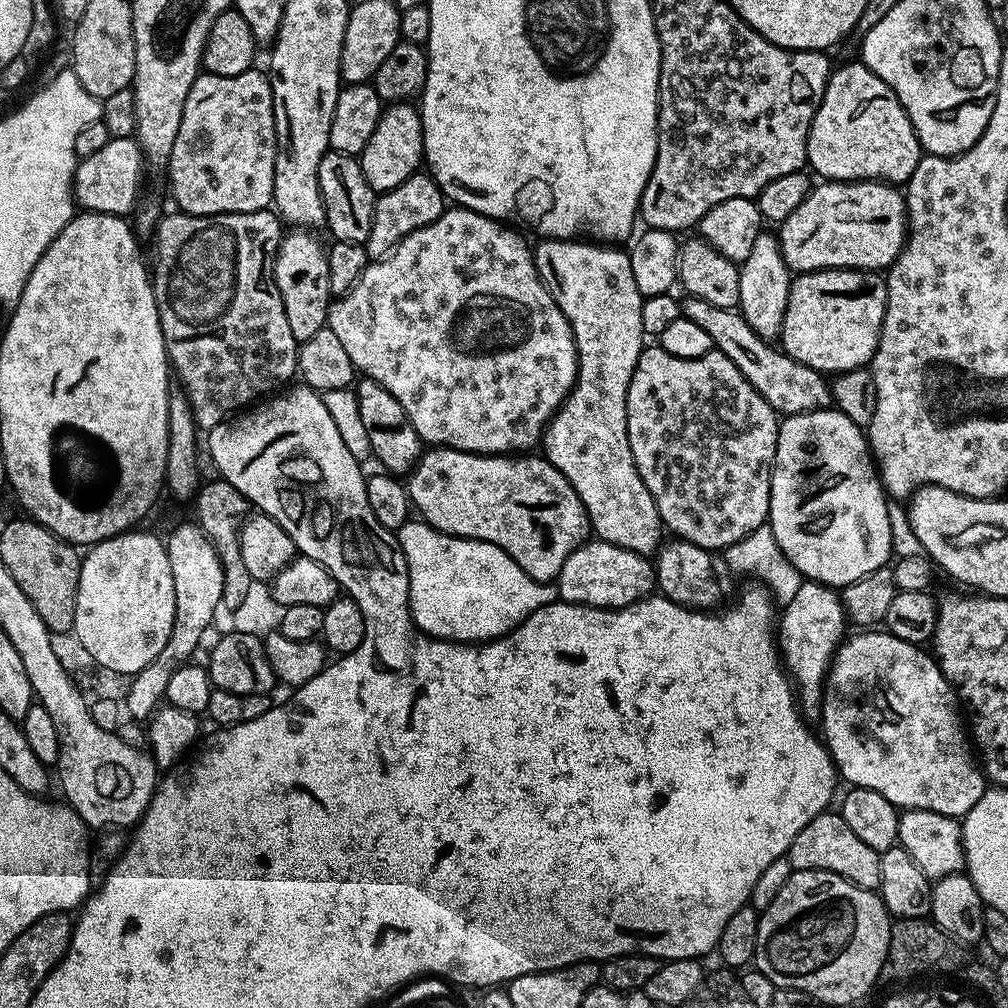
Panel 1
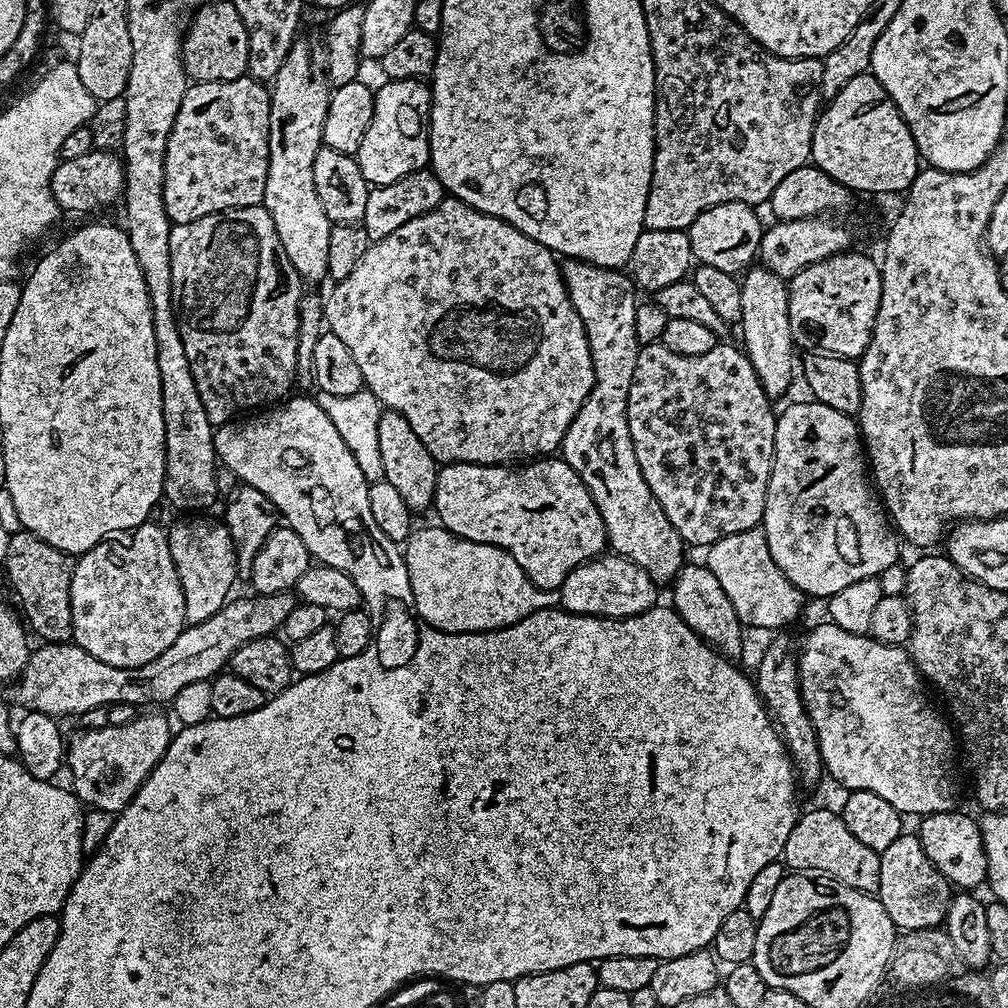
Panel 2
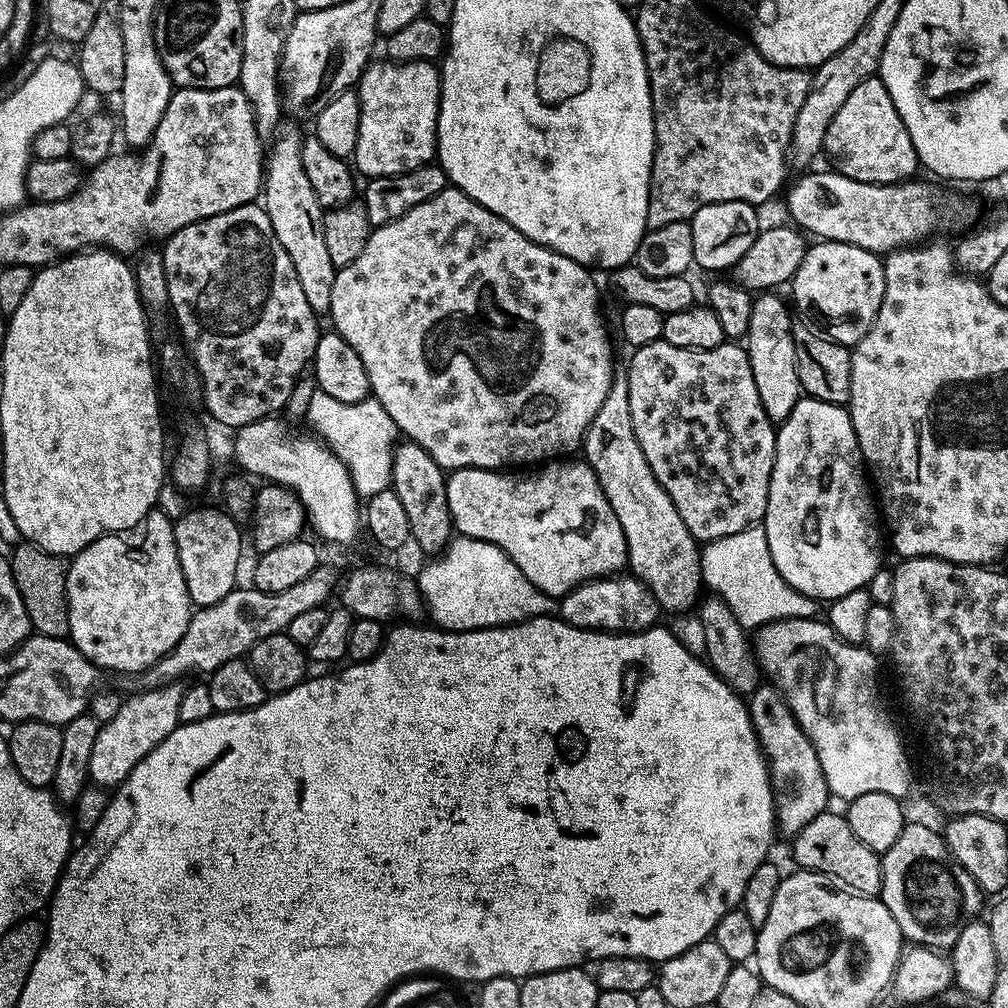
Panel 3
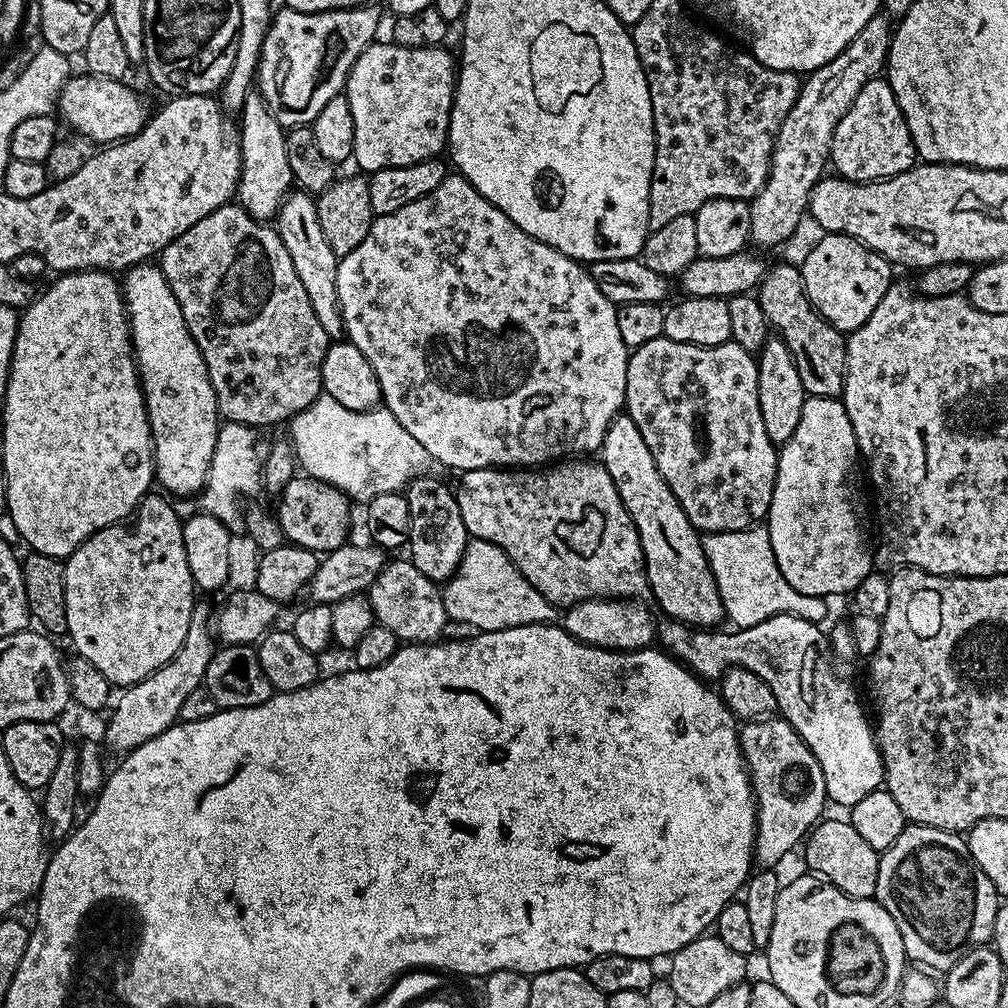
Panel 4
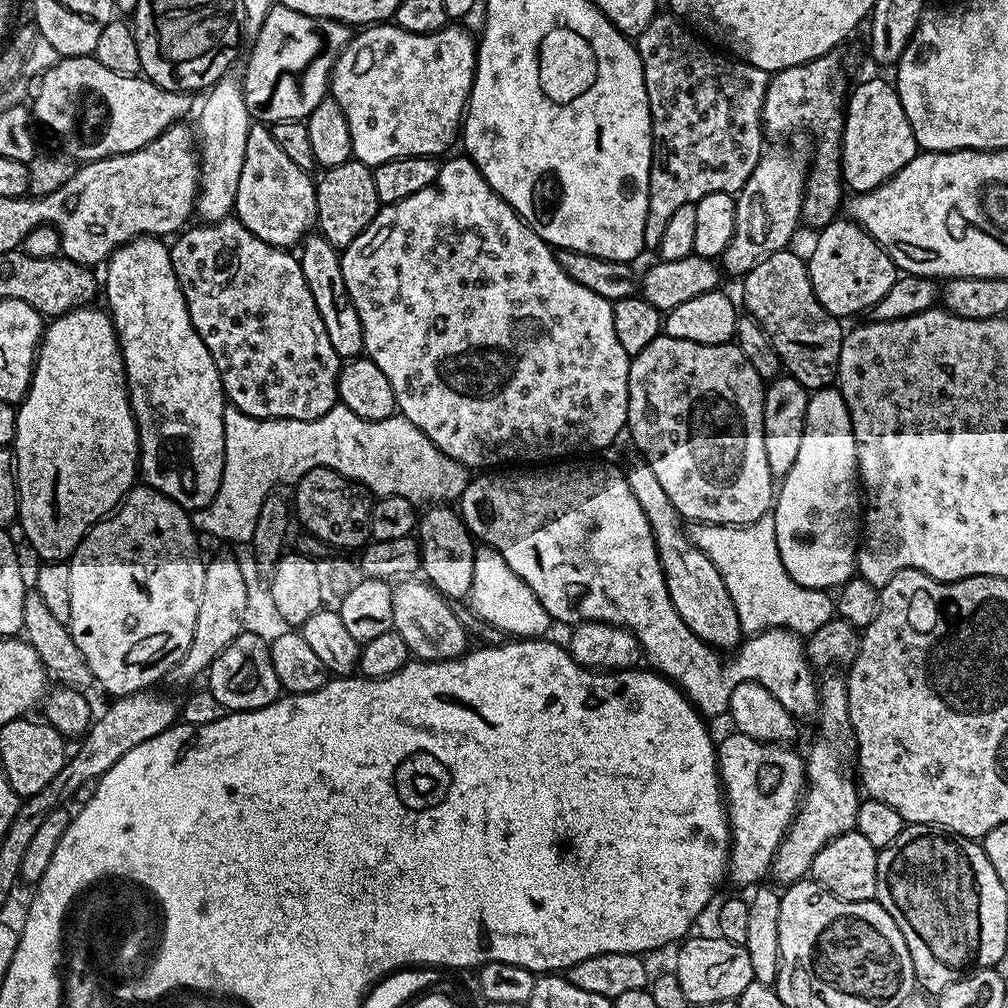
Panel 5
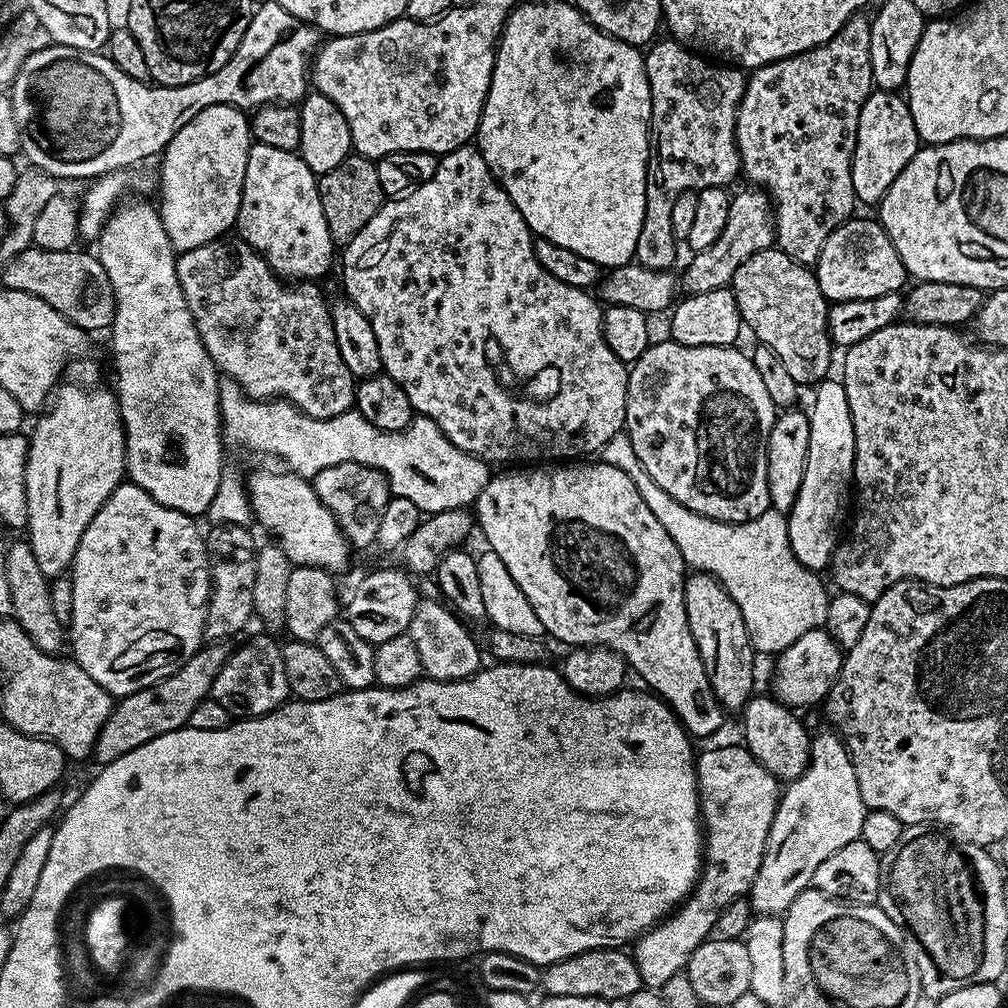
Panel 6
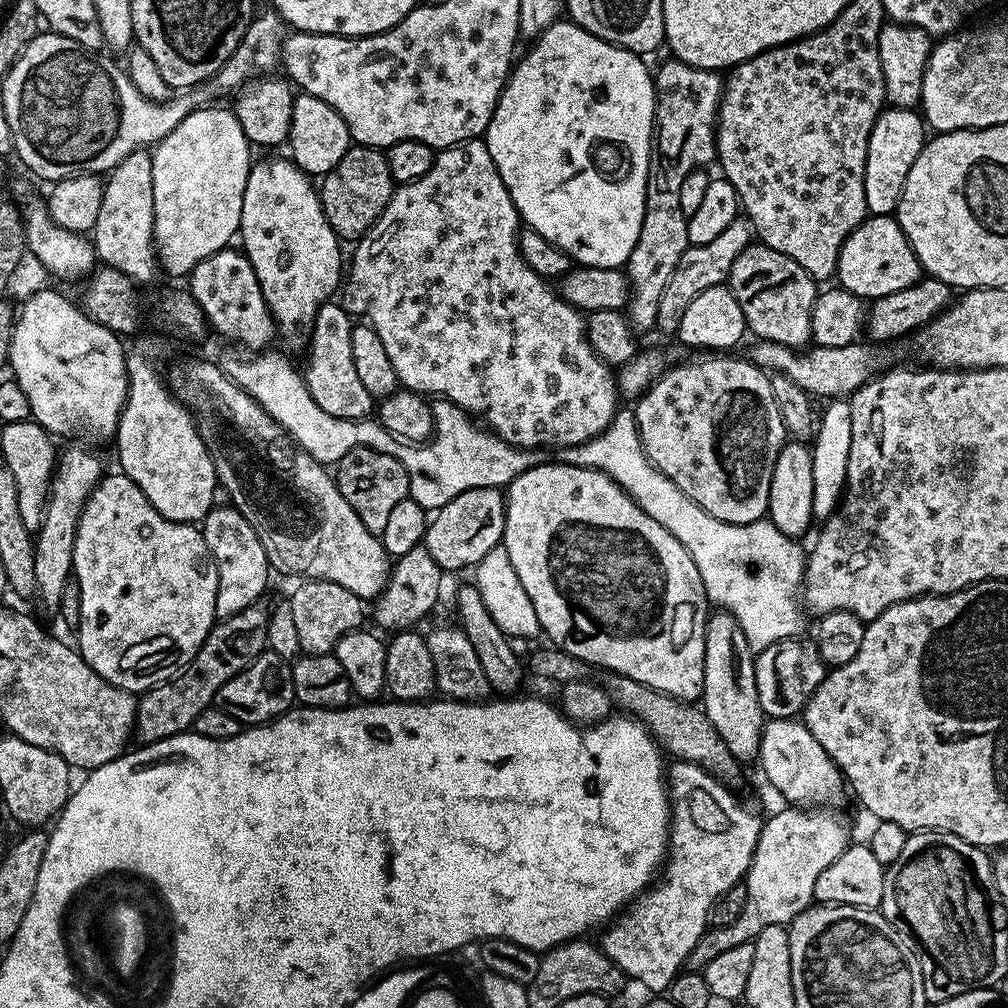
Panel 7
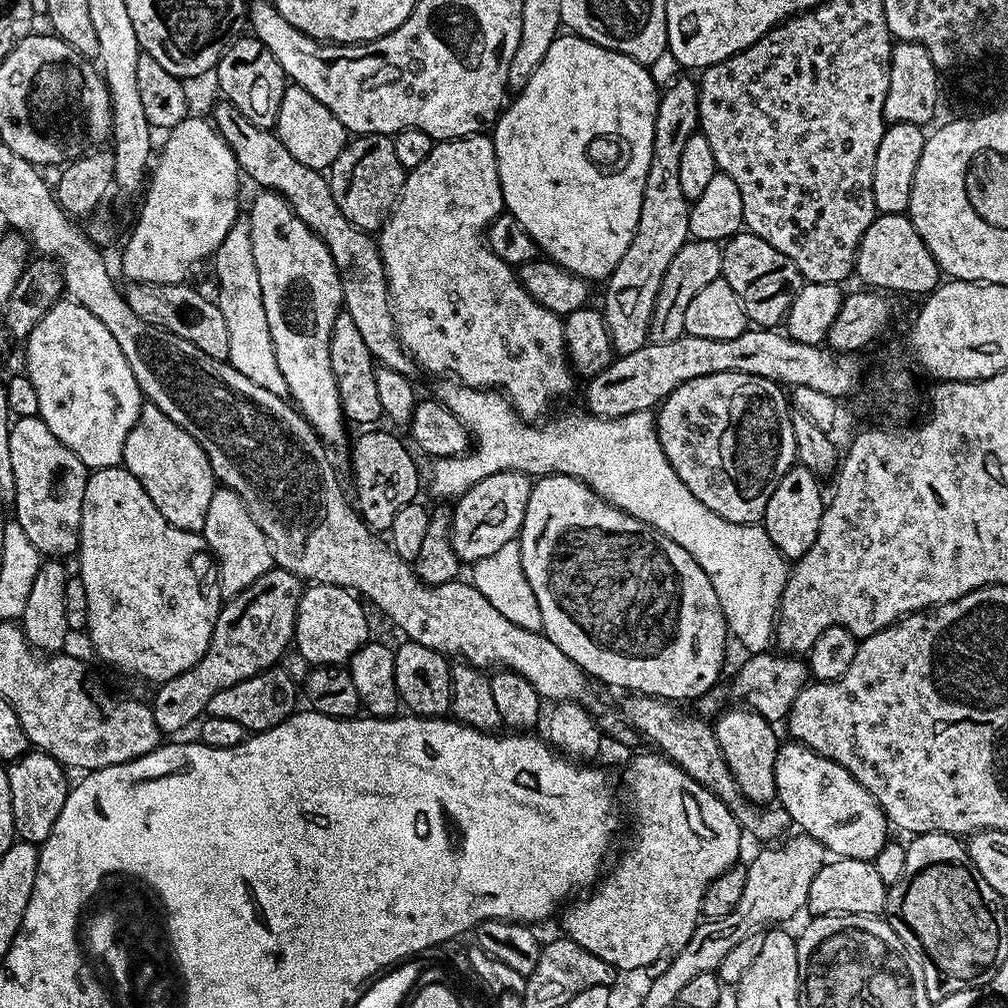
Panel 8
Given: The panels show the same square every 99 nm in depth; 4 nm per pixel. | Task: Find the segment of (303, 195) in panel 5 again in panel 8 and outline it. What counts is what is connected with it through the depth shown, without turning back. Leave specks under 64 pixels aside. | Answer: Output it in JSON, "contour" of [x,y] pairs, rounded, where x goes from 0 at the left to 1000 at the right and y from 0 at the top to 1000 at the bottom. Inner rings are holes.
{"contour":[[[255,189],[250,207],[244,210],[248,224],[248,244],[252,246],[252,264],[256,264],[256,284],[260,284],[260,304],[264,304],[264,319],[268,319],[268,335],[272,339],[272,355],[280,375],[284,375],[286,393],[299,413],[321,438],[322,441],[337,440],[341,437],[341,408],[337,402],[335,383],[327,363],[327,335],[331,315],[341,305],[341,289],[331,256],[317,236],[312,232],[296,212],[283,200],[277,190]]]}

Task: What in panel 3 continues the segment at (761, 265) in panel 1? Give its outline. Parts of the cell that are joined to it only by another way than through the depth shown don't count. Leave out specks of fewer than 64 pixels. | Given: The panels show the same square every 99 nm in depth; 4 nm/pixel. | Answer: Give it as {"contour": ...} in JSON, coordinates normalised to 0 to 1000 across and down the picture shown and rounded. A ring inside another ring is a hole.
{"contour":[[[759,288],[747,297],[740,348],[744,367],[748,371],[748,383],[752,383],[752,395],[756,395],[756,407],[760,407],[767,419],[776,419],[796,396],[796,386],[790,366],[790,340],[786,334],[787,311],[780,298],[778,303],[777,296],[770,293],[774,292]]]}

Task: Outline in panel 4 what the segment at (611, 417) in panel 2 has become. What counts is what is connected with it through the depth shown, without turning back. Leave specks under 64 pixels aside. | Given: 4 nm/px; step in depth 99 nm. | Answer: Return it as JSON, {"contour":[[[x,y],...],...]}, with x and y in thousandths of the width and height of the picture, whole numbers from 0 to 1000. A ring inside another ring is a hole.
{"contour":[[[622,411],[611,413],[605,419],[593,456],[605,470],[633,526],[645,591],[651,594],[650,602],[663,610],[660,612],[684,621],[702,625],[713,620],[710,618],[719,614],[718,602],[698,549],[695,529],[681,514],[673,494],[669,494],[665,482],[661,482],[657,470],[653,470],[641,435],[637,435],[633,423],[629,423]]]}

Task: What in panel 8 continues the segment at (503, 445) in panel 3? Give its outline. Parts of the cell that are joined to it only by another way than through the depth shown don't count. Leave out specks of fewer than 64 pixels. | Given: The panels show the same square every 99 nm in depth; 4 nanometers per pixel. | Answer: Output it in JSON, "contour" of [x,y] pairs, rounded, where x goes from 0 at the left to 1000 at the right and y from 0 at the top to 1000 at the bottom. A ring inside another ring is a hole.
{"contour":[[[484,133],[470,135],[455,135],[453,139],[438,139],[430,142],[423,161],[408,168],[401,176],[401,189],[389,208],[389,213],[382,218],[381,225],[375,230],[375,245],[377,255],[381,261],[381,275],[385,278],[385,298],[389,302],[389,314],[393,320],[393,330],[401,348],[409,354],[414,362],[417,361],[425,369],[430,369],[433,375],[448,374],[464,385],[478,385],[481,387],[495,387],[503,393],[512,412],[521,419],[536,419],[545,412],[544,404],[551,397],[563,393],[567,389],[569,370],[567,362],[563,359],[563,348],[560,342],[560,319],[551,313],[542,304],[530,300],[526,292],[522,292],[520,283],[517,282],[515,273],[510,269],[509,263],[498,260],[494,252],[490,252],[482,241],[482,227],[485,222],[498,213],[501,209],[500,193],[494,177],[492,164],[492,150],[488,144],[488,136]]]}

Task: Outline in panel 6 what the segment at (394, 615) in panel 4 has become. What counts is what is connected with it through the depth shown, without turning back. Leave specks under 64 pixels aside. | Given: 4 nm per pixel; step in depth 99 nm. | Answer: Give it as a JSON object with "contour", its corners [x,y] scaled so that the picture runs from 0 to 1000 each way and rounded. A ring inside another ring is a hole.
{"contour":[[[418,594],[411,605],[411,613],[407,613],[404,631],[409,634],[411,641],[415,641],[415,653],[419,653],[421,671],[426,675],[461,675],[475,667],[478,662],[476,656],[477,640],[472,640],[470,632],[464,628],[465,620],[457,615],[447,603],[441,601],[436,594]]]}

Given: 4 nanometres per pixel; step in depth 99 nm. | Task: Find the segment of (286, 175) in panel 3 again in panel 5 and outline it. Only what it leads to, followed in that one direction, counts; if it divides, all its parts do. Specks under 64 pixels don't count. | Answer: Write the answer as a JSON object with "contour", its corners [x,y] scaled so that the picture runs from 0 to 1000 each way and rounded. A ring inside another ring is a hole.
{"contour":[[[316,232],[307,233],[296,250],[304,284],[308,284],[308,292],[312,292],[312,300],[315,304],[315,312],[319,312],[319,323],[323,323],[327,343],[331,343],[338,358],[344,359],[354,356],[361,349],[361,332],[355,308],[351,308],[351,300],[343,288],[343,276],[339,276],[337,255],[335,247],[327,244],[327,240],[323,240],[323,236]]]}

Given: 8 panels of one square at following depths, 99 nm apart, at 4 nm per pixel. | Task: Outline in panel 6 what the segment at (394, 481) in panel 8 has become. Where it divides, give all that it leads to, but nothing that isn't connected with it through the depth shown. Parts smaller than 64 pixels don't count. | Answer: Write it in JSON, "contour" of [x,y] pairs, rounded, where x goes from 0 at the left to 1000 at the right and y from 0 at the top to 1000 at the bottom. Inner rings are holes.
{"contour":[[[335,458],[335,462],[323,462],[323,466],[315,466],[315,470],[309,473],[308,479],[323,506],[333,512],[346,541],[354,546],[368,545],[373,539],[375,518],[379,518],[379,506],[383,506],[387,495],[385,473],[374,464],[362,460]]]}

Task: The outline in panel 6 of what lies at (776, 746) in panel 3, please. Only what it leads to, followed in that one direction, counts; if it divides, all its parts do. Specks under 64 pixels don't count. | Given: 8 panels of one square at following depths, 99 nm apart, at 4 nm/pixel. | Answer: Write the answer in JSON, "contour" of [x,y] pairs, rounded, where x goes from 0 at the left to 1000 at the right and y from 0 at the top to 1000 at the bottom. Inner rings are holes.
{"contour":[[[731,738],[702,742],[695,750],[693,747],[689,751],[690,780],[694,788],[694,809],[698,827],[694,871],[683,892],[674,901],[663,906],[654,917],[644,921],[630,934],[629,951],[633,958],[633,966],[637,966],[641,980],[653,982],[668,966],[682,961],[685,946],[688,946],[688,942],[692,942],[692,938],[696,938],[696,935],[707,928],[712,907],[716,907],[716,903],[724,899],[724,895],[741,890],[745,886],[748,871],[752,867],[752,859],[756,859],[764,819],[768,815],[770,802],[774,799],[776,778],[762,767],[760,760],[756,760],[756,756],[752,756],[741,741]]]}

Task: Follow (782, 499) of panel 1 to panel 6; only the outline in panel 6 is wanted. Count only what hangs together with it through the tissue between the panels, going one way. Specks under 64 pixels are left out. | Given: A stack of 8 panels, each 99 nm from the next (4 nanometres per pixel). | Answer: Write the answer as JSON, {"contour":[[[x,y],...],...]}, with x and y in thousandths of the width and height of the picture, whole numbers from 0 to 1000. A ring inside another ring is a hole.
{"contour":[[[818,375],[809,382],[810,394],[802,409],[804,419],[804,442],[796,474],[796,486],[785,508],[781,509],[784,542],[796,558],[807,565],[820,564],[825,558],[825,549],[831,539],[829,515],[837,503],[842,503],[847,488],[845,467],[849,457],[849,432],[843,415],[843,399],[832,376]]]}

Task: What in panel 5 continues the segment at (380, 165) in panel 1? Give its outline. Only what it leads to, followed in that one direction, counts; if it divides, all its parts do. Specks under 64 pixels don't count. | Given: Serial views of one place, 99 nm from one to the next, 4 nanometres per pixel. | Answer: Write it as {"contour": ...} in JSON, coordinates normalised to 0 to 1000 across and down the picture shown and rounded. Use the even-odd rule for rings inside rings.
{"contour":[[[378,22],[362,27],[354,31],[345,45],[339,50],[339,54],[331,62],[329,77],[327,80],[328,98],[339,105],[339,113],[343,113],[343,121],[347,125],[347,141],[349,142],[349,154],[360,163],[372,165],[379,161],[394,159],[397,155],[427,155],[436,156],[436,151],[440,151],[448,142],[453,142],[454,128],[457,126],[460,112],[464,106],[464,94],[468,92],[468,78],[472,72],[472,45],[470,36],[459,32],[456,26],[441,26],[433,32],[408,33],[407,30],[399,29],[392,22]]]}

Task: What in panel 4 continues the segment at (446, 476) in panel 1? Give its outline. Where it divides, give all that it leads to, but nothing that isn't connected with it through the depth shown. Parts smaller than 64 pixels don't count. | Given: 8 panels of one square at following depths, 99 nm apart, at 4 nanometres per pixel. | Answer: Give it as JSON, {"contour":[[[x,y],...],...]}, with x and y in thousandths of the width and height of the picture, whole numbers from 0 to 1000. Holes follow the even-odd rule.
{"contour":[[[563,454],[559,458],[549,459],[547,462],[536,462],[531,466],[501,466],[499,464],[475,464],[459,469],[455,473],[456,484],[451,485],[454,506],[458,510],[458,518],[462,518],[462,526],[465,533],[473,536],[481,536],[494,541],[502,551],[512,559],[512,564],[523,573],[546,598],[553,601],[566,601],[584,593],[593,595],[625,595],[635,593],[644,586],[643,570],[639,564],[639,551],[637,550],[637,538],[633,534],[633,526],[605,474],[605,470],[599,465],[598,460],[587,454]]]}

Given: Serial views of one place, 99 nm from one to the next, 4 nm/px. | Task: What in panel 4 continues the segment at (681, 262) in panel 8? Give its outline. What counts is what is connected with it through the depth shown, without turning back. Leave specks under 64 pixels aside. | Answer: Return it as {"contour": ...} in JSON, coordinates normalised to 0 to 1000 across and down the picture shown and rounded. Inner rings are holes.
{"contour":[[[871,14],[843,38],[839,50],[819,65],[801,72],[795,82],[794,91],[790,94],[784,113],[776,121],[766,146],[766,163],[762,166],[762,176],[752,193],[747,194],[744,208],[744,228],[742,233],[751,247],[770,246],[777,238],[782,238],[790,230],[794,217],[799,217],[802,209],[802,196],[806,186],[818,174],[817,163],[822,162],[825,150],[825,138],[831,121],[843,109],[851,89],[859,81],[874,74],[881,58],[881,47],[885,44],[886,25],[882,17]]]}

